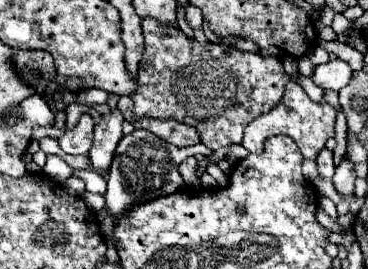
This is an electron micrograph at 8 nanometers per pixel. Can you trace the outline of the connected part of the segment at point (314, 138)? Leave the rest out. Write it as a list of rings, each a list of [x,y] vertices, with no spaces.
[[[290,81],[290,85],[286,85],[286,93],[282,97],[282,101],[266,115],[258,117],[256,121],[252,121],[246,129],[244,129],[244,141],[242,145],[250,151],[250,153],[260,153],[262,145],[268,137],[272,135],[288,135],[296,141],[296,145],[300,147],[300,153],[306,159],[316,159],[316,155],[324,149],[324,143],[328,137],[334,137],[334,121],[336,121],[336,111],[328,105],[328,103],[314,103],[306,91]]]

